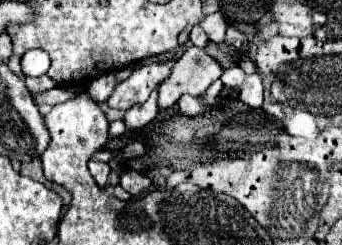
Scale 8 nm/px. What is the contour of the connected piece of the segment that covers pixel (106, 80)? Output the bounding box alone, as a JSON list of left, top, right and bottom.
[89,71,117,103]

